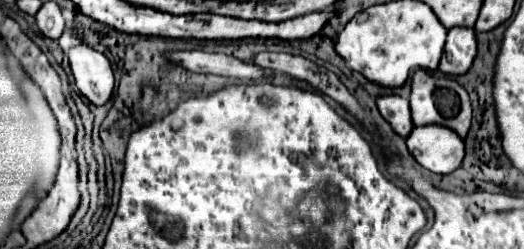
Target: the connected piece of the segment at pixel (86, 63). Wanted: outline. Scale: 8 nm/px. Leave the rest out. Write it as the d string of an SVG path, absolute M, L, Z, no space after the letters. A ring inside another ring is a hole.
M84 43L70 47L66 55L80 95L84 95L94 105L104 105L114 89L110 61L102 53Z

